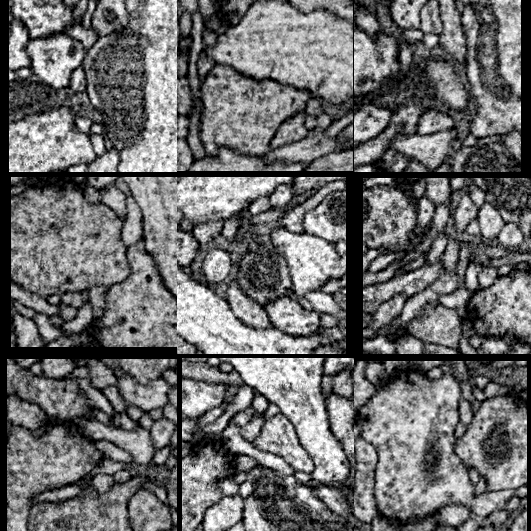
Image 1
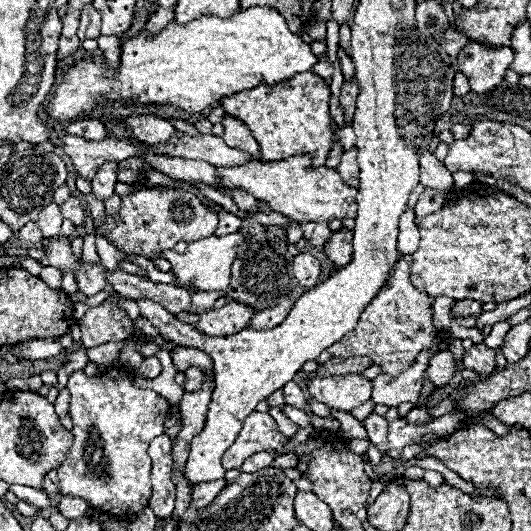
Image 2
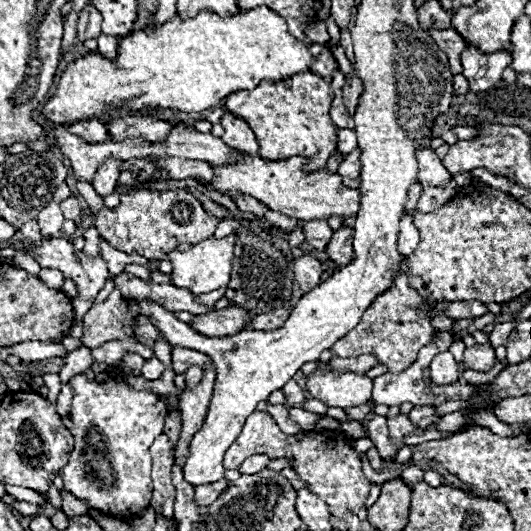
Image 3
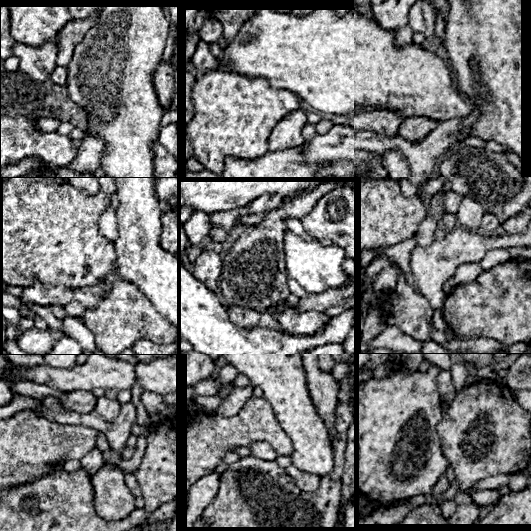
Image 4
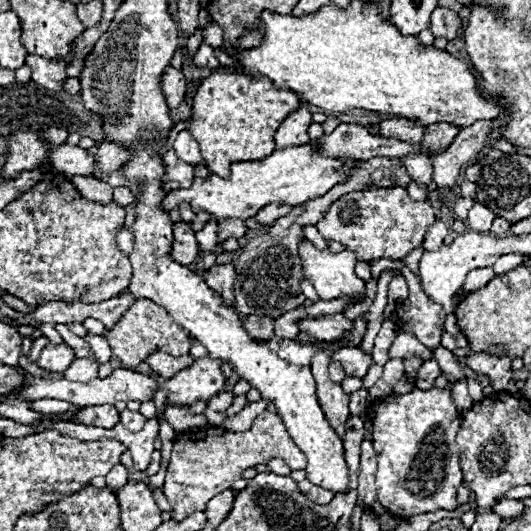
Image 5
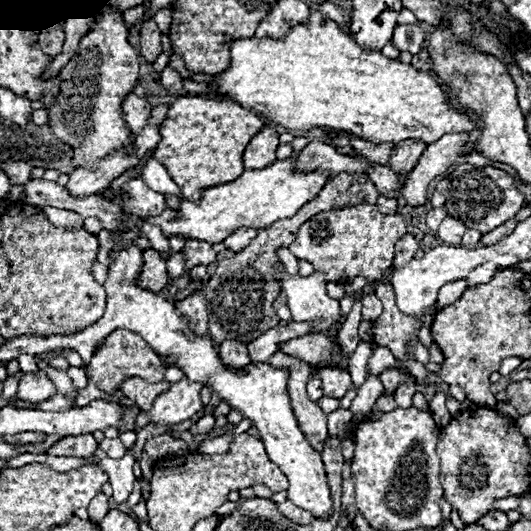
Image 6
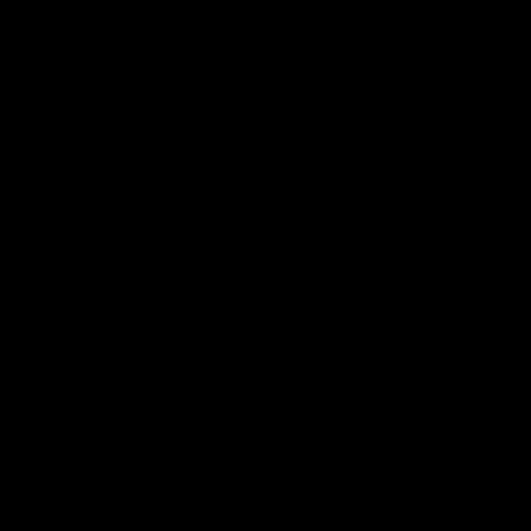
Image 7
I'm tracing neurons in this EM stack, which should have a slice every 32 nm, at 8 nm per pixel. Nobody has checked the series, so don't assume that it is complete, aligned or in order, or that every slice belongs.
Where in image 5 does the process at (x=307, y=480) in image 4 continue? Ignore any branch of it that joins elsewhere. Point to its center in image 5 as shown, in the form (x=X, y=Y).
(x=316, y=494)

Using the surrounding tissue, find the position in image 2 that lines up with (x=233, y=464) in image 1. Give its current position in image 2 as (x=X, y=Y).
(x=302, y=461)

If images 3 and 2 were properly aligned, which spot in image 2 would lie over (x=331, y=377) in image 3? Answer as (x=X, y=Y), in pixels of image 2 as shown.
(x=331, y=377)

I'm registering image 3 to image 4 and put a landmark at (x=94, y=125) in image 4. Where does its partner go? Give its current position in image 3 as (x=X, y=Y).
(x=423, y=133)

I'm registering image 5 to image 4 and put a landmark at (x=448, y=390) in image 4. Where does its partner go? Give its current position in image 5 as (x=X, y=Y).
(x=466, y=402)

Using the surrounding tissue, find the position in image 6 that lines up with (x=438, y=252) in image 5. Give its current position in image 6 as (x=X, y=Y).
(x=411, y=267)

